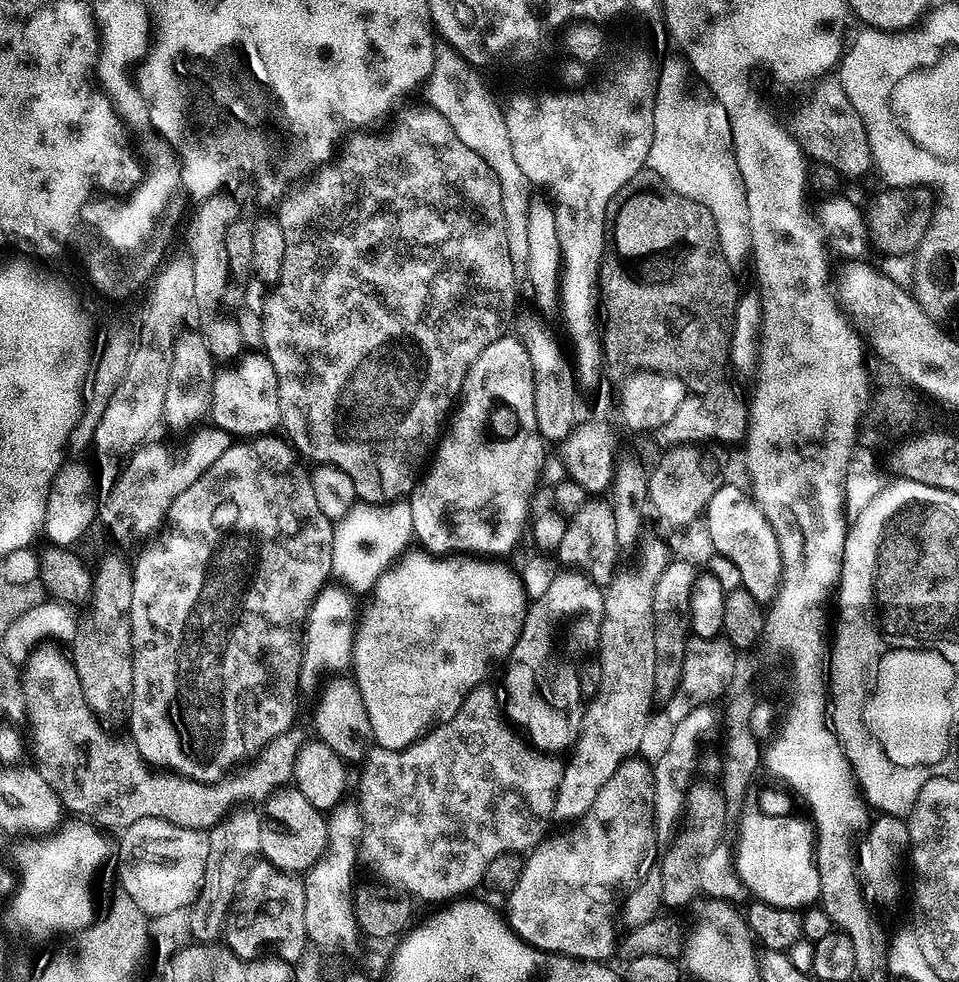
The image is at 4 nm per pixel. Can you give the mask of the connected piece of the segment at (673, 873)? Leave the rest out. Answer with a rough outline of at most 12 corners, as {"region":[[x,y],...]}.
{"region":[[712,782],[693,783],[672,843],[659,857],[662,905],[701,895],[701,861],[730,806]]}

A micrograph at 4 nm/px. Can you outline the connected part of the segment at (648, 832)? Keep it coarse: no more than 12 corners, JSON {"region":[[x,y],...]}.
{"region":[[624,760],[507,893],[528,944],[611,961],[653,847],[654,774]]}

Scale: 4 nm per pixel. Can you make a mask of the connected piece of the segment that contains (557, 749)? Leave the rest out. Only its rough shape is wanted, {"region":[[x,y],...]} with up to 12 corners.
{"region":[[557,571],[506,658],[502,708],[538,752],[575,749],[604,592]]}

